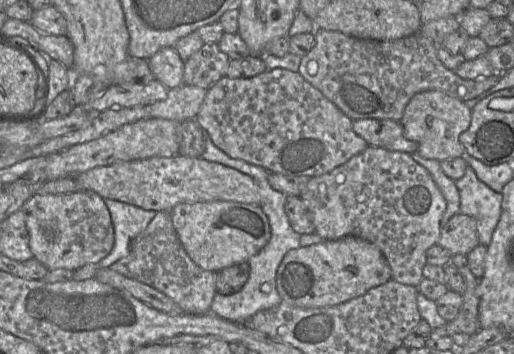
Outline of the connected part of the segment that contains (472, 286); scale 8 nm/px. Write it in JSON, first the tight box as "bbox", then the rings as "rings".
{"bbox":[430,254,481,338],"rings":[[[454,254],[451,256],[450,263],[459,270],[465,280],[462,307],[454,320],[432,329],[430,338],[452,337],[456,333],[473,335],[481,329],[479,320],[480,298],[478,296],[479,279],[471,272],[466,255]]]}

